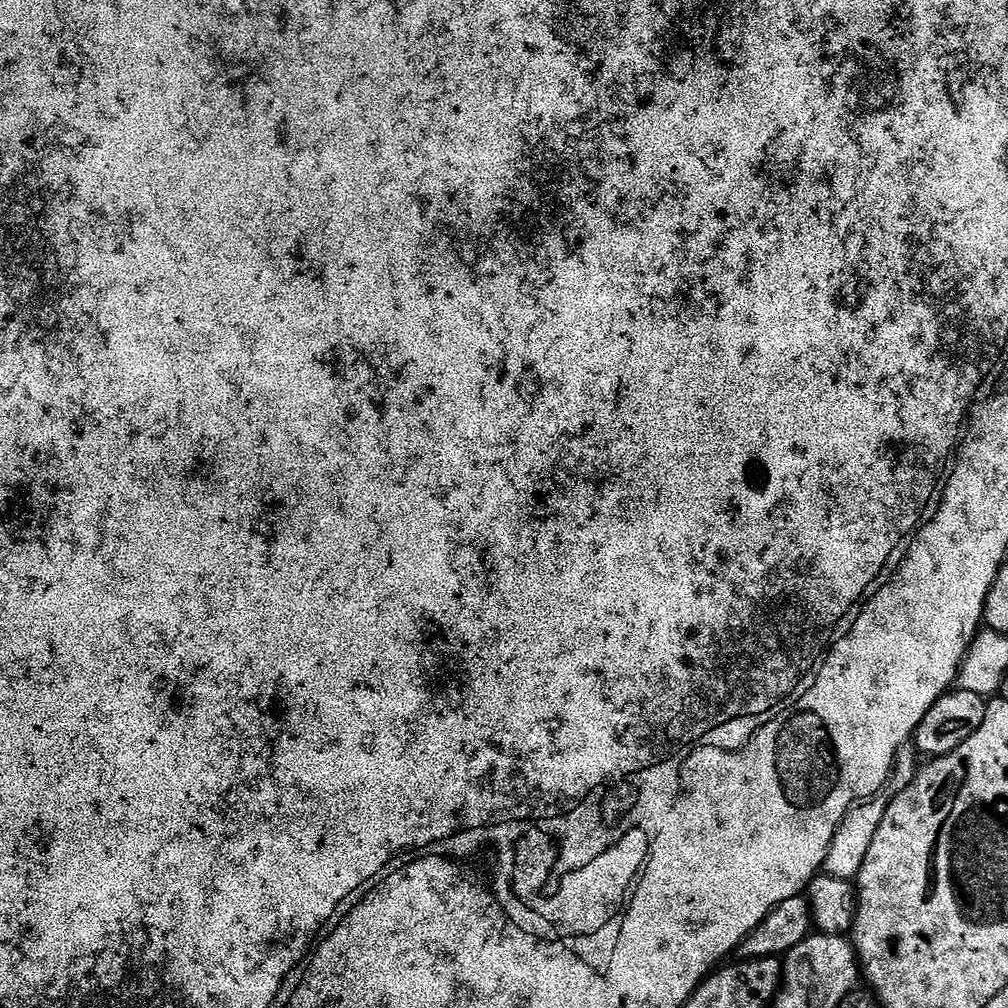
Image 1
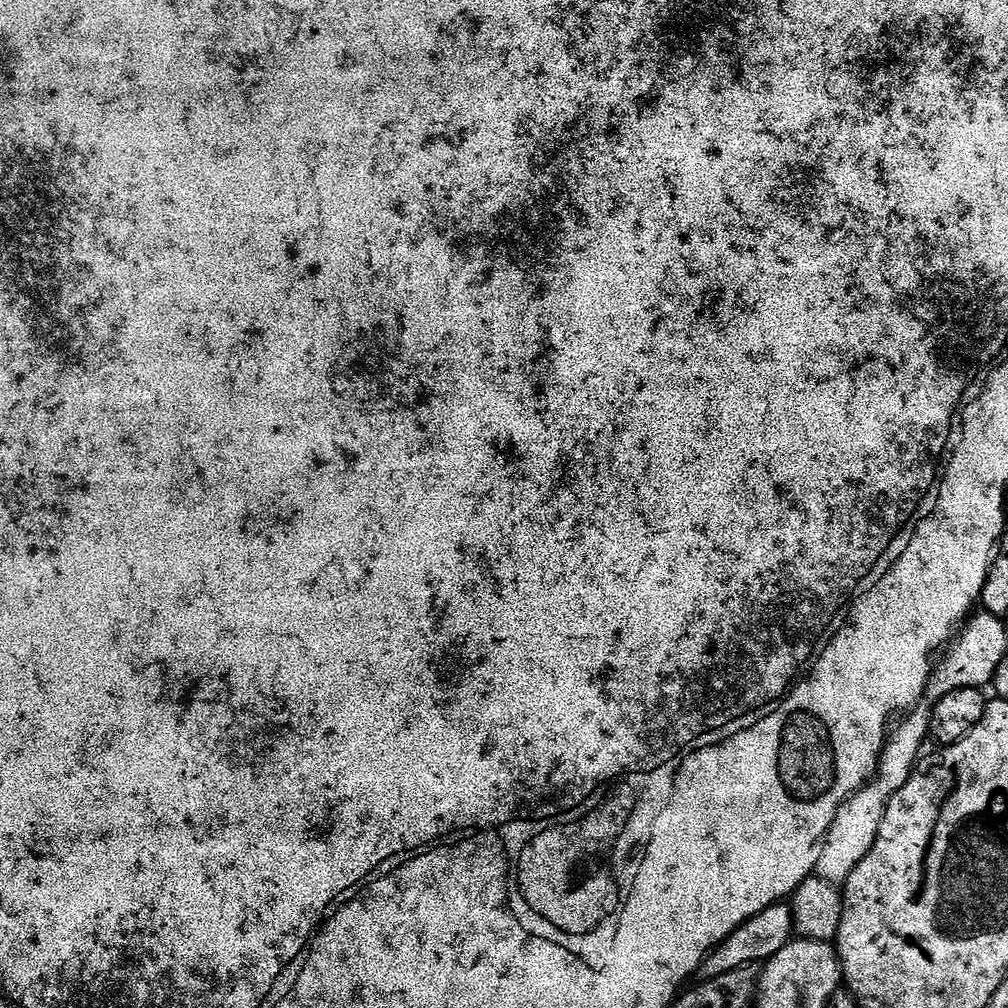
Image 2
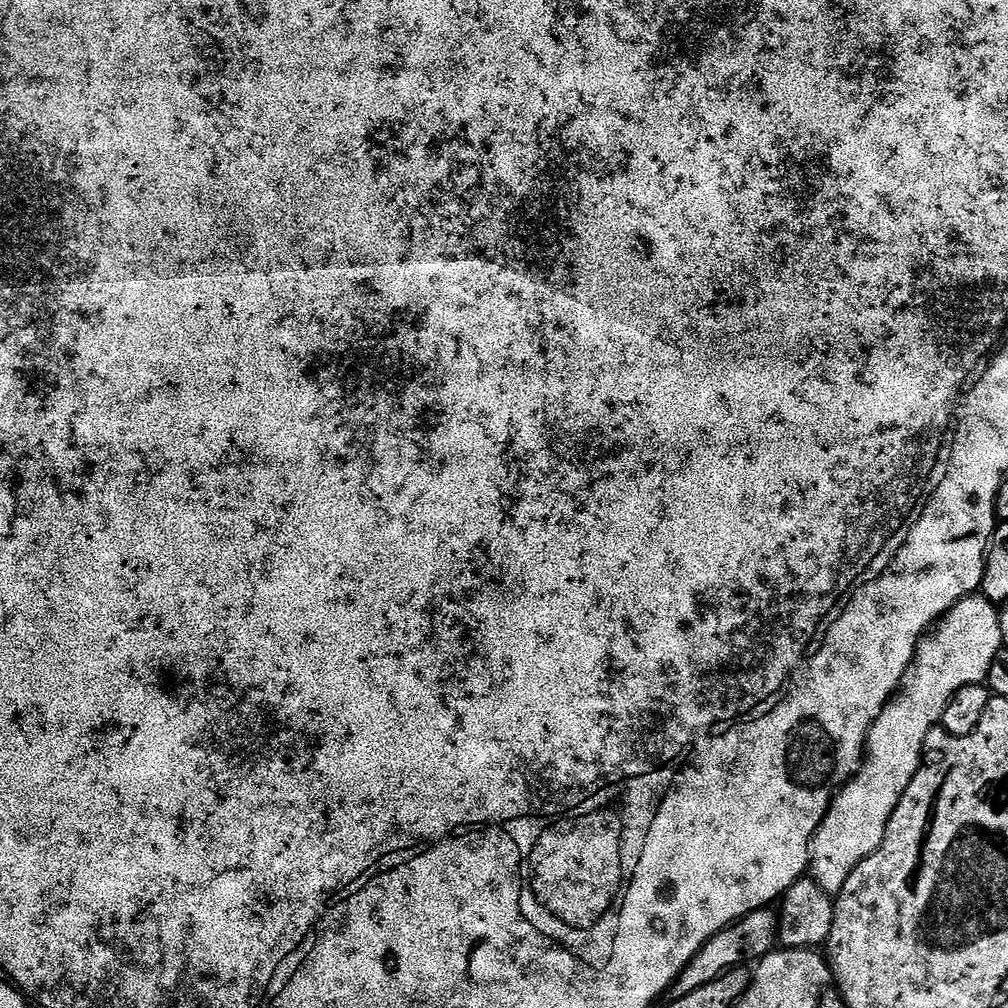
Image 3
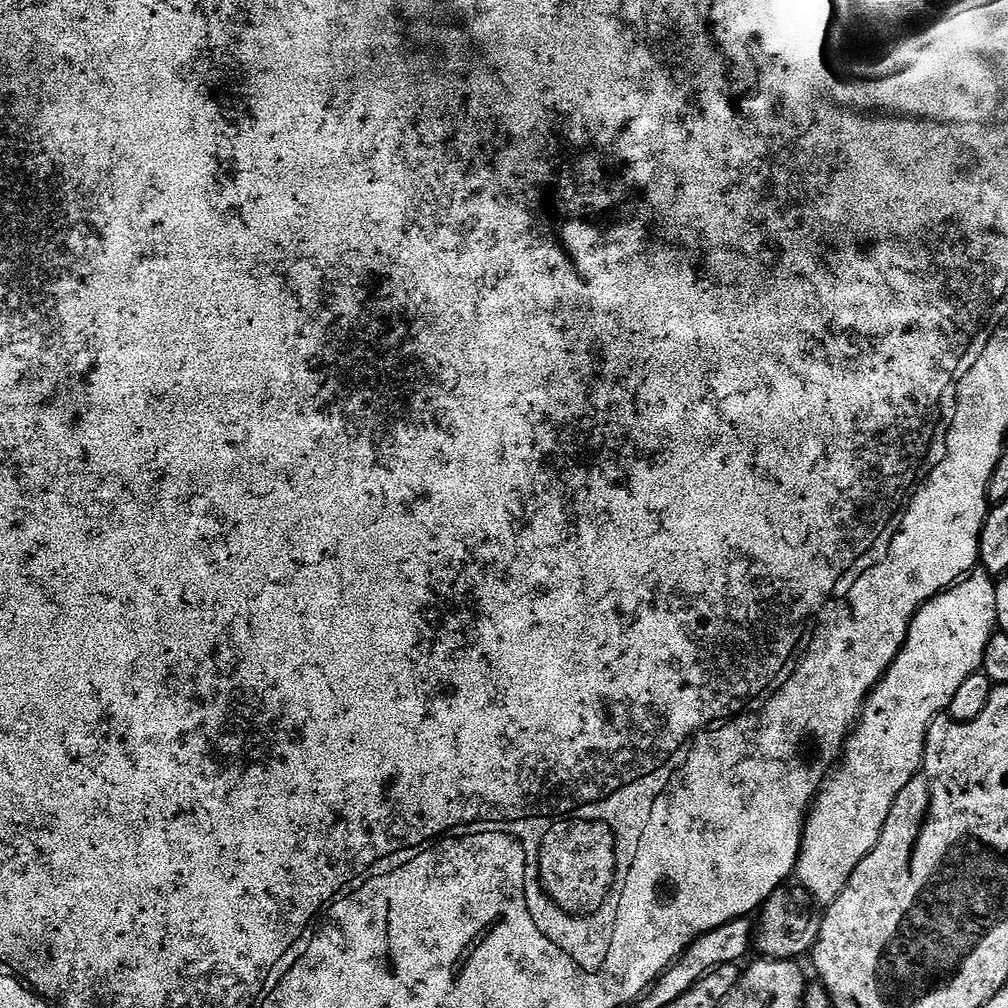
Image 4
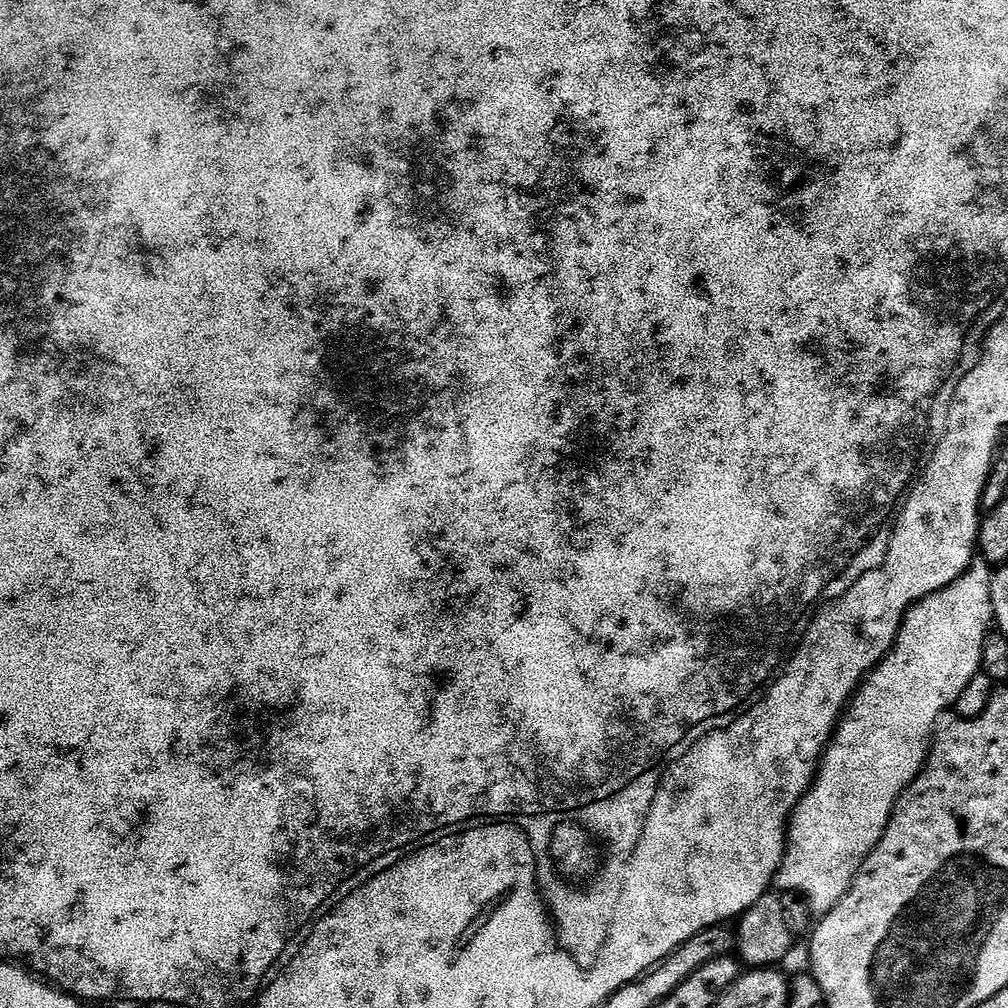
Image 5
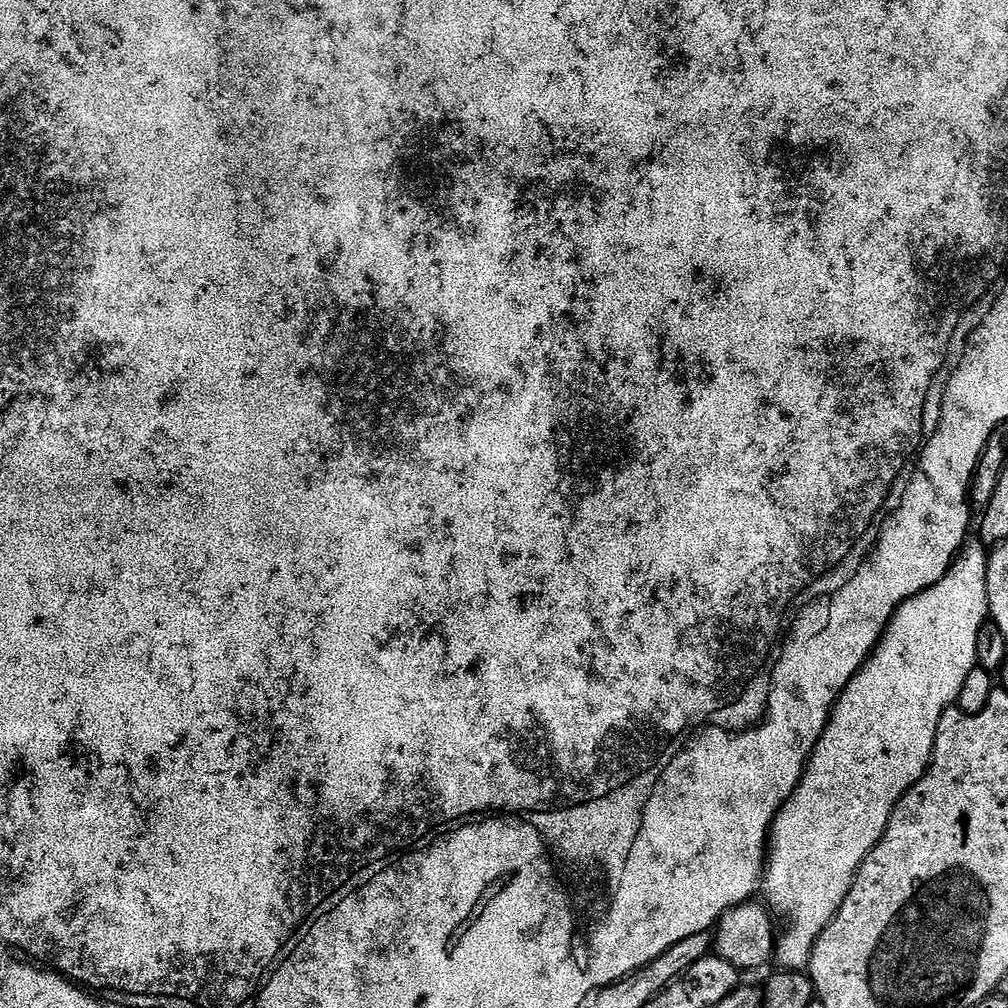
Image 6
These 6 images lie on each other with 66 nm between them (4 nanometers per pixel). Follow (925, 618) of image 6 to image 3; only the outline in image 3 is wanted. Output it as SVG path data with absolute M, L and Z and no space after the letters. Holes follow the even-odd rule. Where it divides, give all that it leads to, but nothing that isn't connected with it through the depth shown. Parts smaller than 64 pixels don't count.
M982 594L964 596L920 639L916 657L906 670L895 696L888 701L868 735L864 763L856 775L836 793L826 818L812 836L810 876L822 890L838 894L846 878L874 850L882 846L890 814L898 806L906 786L918 774L924 755L926 734L943 721L944 711L962 686L984 684L994 654L1005 647L1000 612Z

